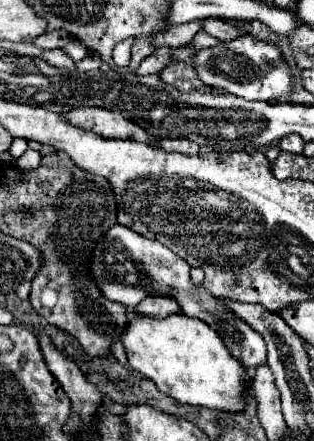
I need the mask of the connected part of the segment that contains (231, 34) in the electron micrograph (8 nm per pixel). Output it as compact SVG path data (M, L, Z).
M205 18L203 30L205 30L207 34L223 40L223 42L229 42L229 40L235 40L235 38L241 38L243 34L247 34L247 32L241 32L241 30L225 24L225 22L219 20L219 18Z

